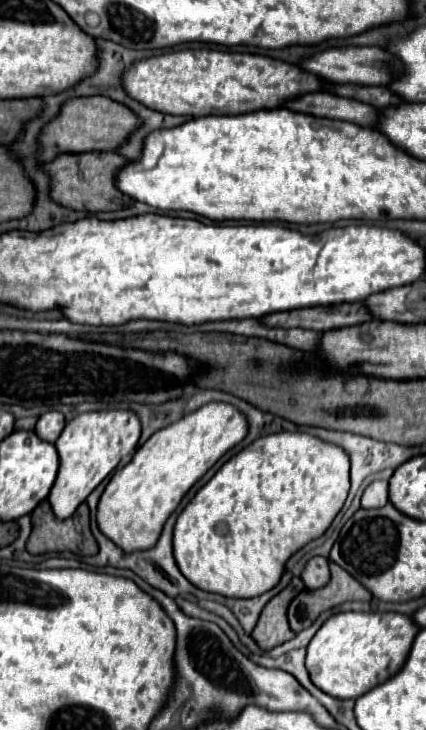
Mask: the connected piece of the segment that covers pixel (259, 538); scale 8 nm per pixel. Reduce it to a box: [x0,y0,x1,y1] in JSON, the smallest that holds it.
[174,432,350,598]

